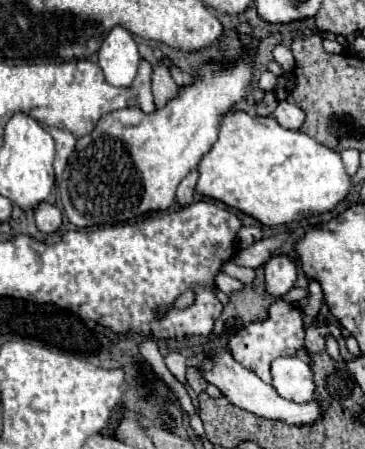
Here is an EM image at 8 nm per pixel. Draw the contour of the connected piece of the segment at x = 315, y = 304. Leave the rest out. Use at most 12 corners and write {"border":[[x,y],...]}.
{"border":[[316,280],[296,306],[304,326],[310,326],[322,308],[322,290]]}

